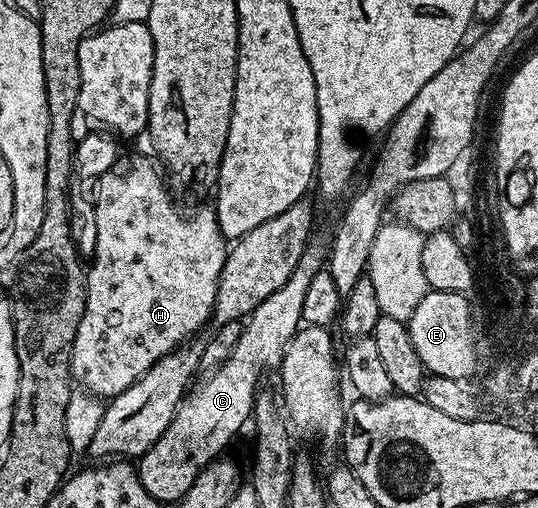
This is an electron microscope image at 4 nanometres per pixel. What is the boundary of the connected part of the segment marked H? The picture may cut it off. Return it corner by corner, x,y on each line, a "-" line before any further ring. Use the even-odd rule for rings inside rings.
130,172
126,176
105,177
106,190
98,190
95,201
95,222
97,226
97,244
92,255
92,266
86,272
85,302
82,320
75,332
74,348
71,352
71,372
73,379
89,393
99,398
113,398
121,394
132,383
136,383
162,356
189,341
212,317
212,308
216,303
217,286
222,268
227,258
228,240
218,228
216,213
213,209
200,211
195,218
184,220
172,202
173,195
163,186
156,176
146,176
142,172

